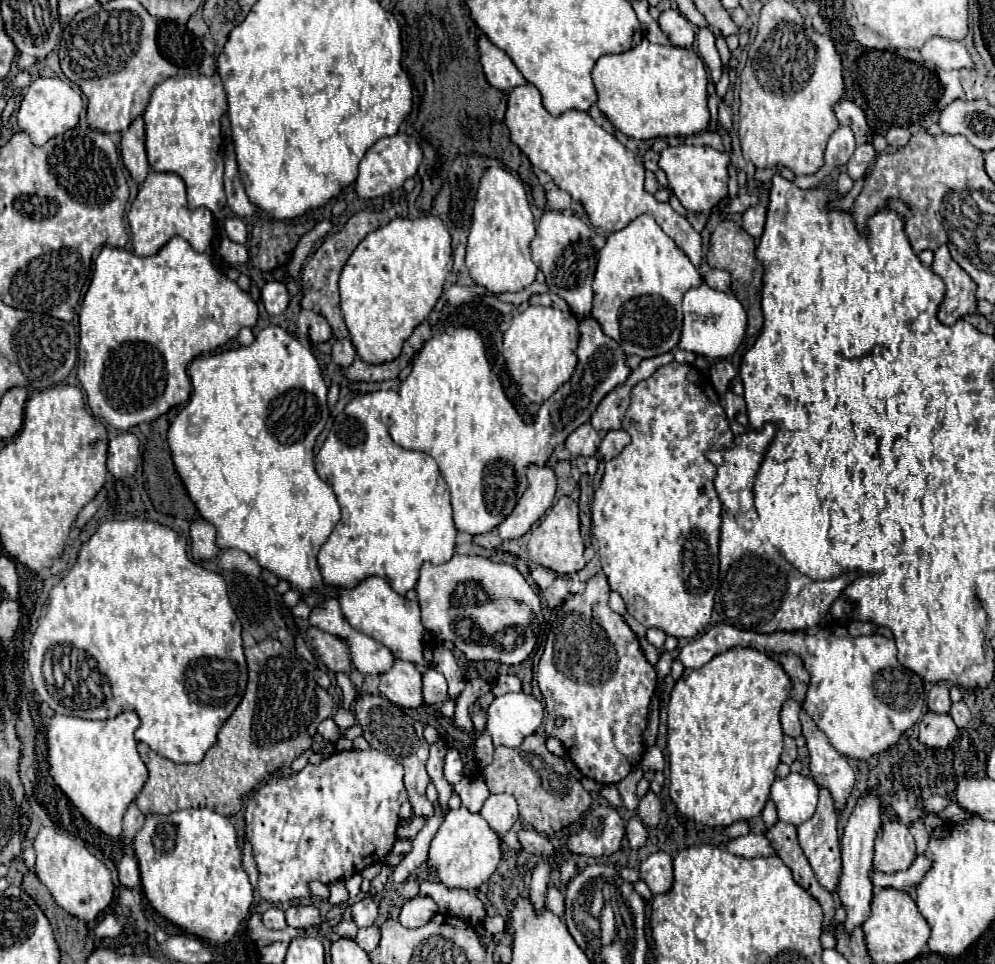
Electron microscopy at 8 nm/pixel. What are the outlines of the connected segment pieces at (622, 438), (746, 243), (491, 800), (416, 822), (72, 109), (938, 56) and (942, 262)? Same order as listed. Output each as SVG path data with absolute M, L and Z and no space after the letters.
M611 430L607 432L607 436L603 438L597 456L603 456L605 460L611 460L613 456L617 456L627 444L631 442L629 434L625 430Z
M723 220L711 234L711 244L707 252L707 264L711 268L721 268L731 274L731 290L735 298L745 306L749 314L749 330L747 334L759 334L763 328L763 312L761 312L761 288L763 288L763 264L755 256L755 240L735 222Z
M491 794L487 798L487 802L483 804L481 816L489 822L489 826L495 832L505 834L505 832L509 832L513 822L519 818L517 802L509 794Z
M413 816L409 824L397 828L397 838L399 838L399 840L413 840L413 838L417 836L417 832L423 828L423 824L425 824L425 820Z
M37 78L25 92L25 98L17 114L17 122L19 128L31 136L31 142L35 146L43 146L47 140L65 134L67 130L77 126L81 110L83 110L83 96L79 88L59 78Z
M929 38L925 46L919 50L925 64L933 64L937 68L973 68L973 60L965 50L963 42L949 38Z
M947 246L935 250L935 260L931 270L945 282L945 296L939 306L937 318L941 324L955 324L959 318L977 312L975 282L965 270L949 256Z

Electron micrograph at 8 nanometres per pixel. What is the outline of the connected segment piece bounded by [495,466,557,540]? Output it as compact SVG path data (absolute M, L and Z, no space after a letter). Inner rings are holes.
M529 466L527 480L529 480L529 486L521 496L521 500L517 502L515 510L509 514L509 518L505 518L505 522L501 522L501 526L495 528L501 540L521 538L553 502L557 482L551 468Z

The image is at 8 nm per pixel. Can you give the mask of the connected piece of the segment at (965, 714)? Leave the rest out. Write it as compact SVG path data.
M955 702L953 706L951 706L951 718L953 718L953 722L959 726L959 728L963 728L963 726L967 726L967 722L971 720L971 714L969 714L969 708L963 704L963 702Z

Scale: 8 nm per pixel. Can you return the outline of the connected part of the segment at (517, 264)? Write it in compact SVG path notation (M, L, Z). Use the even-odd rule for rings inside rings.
M489 166L483 170L473 208L465 264L471 278L495 294L519 292L535 282L537 264L531 260L529 242L535 236L535 220L521 180L507 168Z

